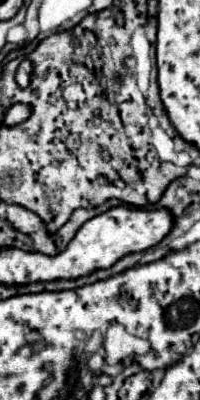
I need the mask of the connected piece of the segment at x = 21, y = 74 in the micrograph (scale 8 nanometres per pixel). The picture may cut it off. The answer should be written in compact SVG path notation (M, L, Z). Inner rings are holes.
M29 59L21 61L21 65L19 65L19 69L17 69L17 83L19 83L19 87L27 87L27 85L29 85L31 71L33 71L31 61L29 61Z

